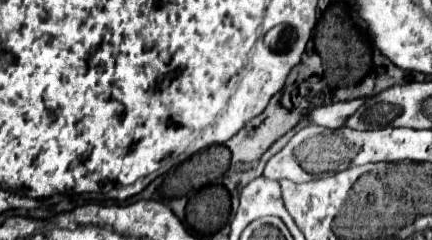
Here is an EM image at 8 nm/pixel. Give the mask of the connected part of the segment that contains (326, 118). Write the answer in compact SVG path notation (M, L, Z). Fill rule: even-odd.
M359 97L359 99L351 99L351 101L337 101L337 103L329 103L329 105L321 105L317 109L313 109L309 113L309 119L317 125L329 127L329 129L339 129L345 125L345 121L359 109L363 107L367 101L367 97Z

